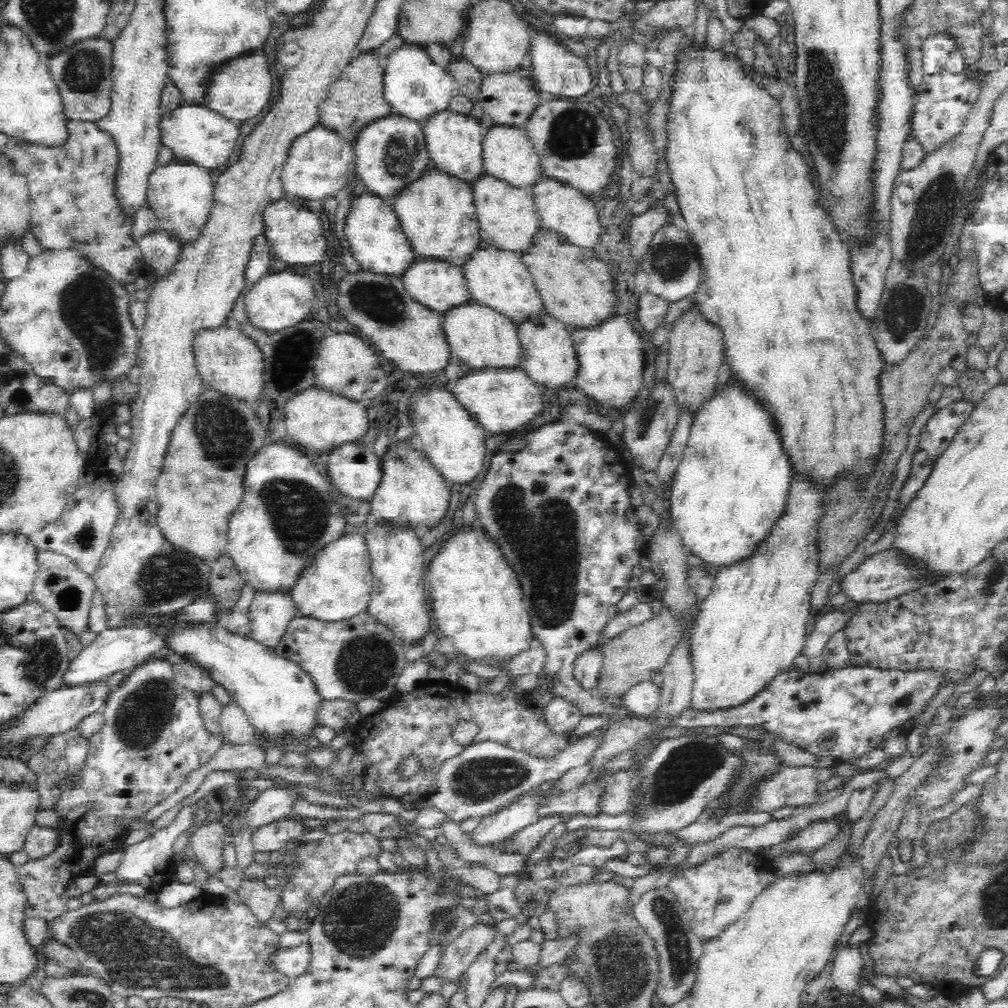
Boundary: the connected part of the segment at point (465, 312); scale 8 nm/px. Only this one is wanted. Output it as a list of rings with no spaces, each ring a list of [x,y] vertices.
[[[468,302],[466,305],[456,306],[443,315],[443,329],[450,354],[458,356],[462,364],[468,364],[471,369],[514,369],[519,368],[523,354],[521,342],[518,336],[518,325],[515,325],[510,318],[506,318],[494,312],[487,306],[480,306],[476,302]]]

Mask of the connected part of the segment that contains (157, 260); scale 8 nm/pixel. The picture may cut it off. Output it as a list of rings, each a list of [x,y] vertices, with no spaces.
[[[164,230],[146,234],[138,240],[144,262],[157,280],[170,276],[180,256],[181,244]]]

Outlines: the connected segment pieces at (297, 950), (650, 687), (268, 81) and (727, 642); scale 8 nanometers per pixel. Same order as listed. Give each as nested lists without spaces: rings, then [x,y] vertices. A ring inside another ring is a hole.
[[[304,939],[300,946],[294,946],[294,948],[288,948],[288,950],[278,949],[277,953],[273,956],[273,964],[277,967],[277,970],[281,971],[290,980],[296,980],[300,976],[303,976],[306,970],[308,970],[310,962],[310,945],[306,939]]]
[[[652,680],[642,681],[629,688],[623,694],[623,709],[629,716],[647,719],[658,706],[659,685]]]
[[[260,50],[260,52],[256,51],[236,58],[219,69],[206,83],[204,106],[217,112],[223,118],[244,122],[258,116],[260,110],[264,110],[270,104],[272,92],[274,92],[274,82],[268,68],[268,58]]]
[[[793,474],[786,513],[773,528],[773,533],[753,558],[714,572],[713,588],[699,606],[697,624],[691,631],[689,659],[693,670],[693,689],[689,708],[695,713],[728,710],[750,702],[778,676],[794,669],[793,662],[801,655],[805,636],[813,616],[812,590],[818,578],[816,520],[824,504],[824,493]]]

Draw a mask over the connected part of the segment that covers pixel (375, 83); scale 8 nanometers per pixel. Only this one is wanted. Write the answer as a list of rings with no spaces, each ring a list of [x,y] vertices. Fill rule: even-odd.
[[[370,52],[368,54],[360,54],[358,58],[354,58],[352,61],[350,61],[349,66],[346,66],[346,68],[344,68],[344,71],[339,75],[338,80],[330,84],[330,90],[328,92],[328,96],[326,96],[324,100],[320,101],[319,116],[318,116],[319,124],[321,124],[326,130],[334,131],[340,138],[343,138],[348,143],[350,143],[352,146],[354,146],[354,152],[355,152],[355,144],[357,142],[358,135],[361,134],[362,130],[364,130],[366,126],[372,124],[372,122],[376,122],[377,120],[386,118],[386,116],[390,116],[390,114],[392,114],[391,106],[386,102],[386,99],[384,99],[384,95],[383,95],[384,74],[385,74],[385,68],[380,67],[380,64],[378,62],[378,56],[376,56],[373,52]]]

